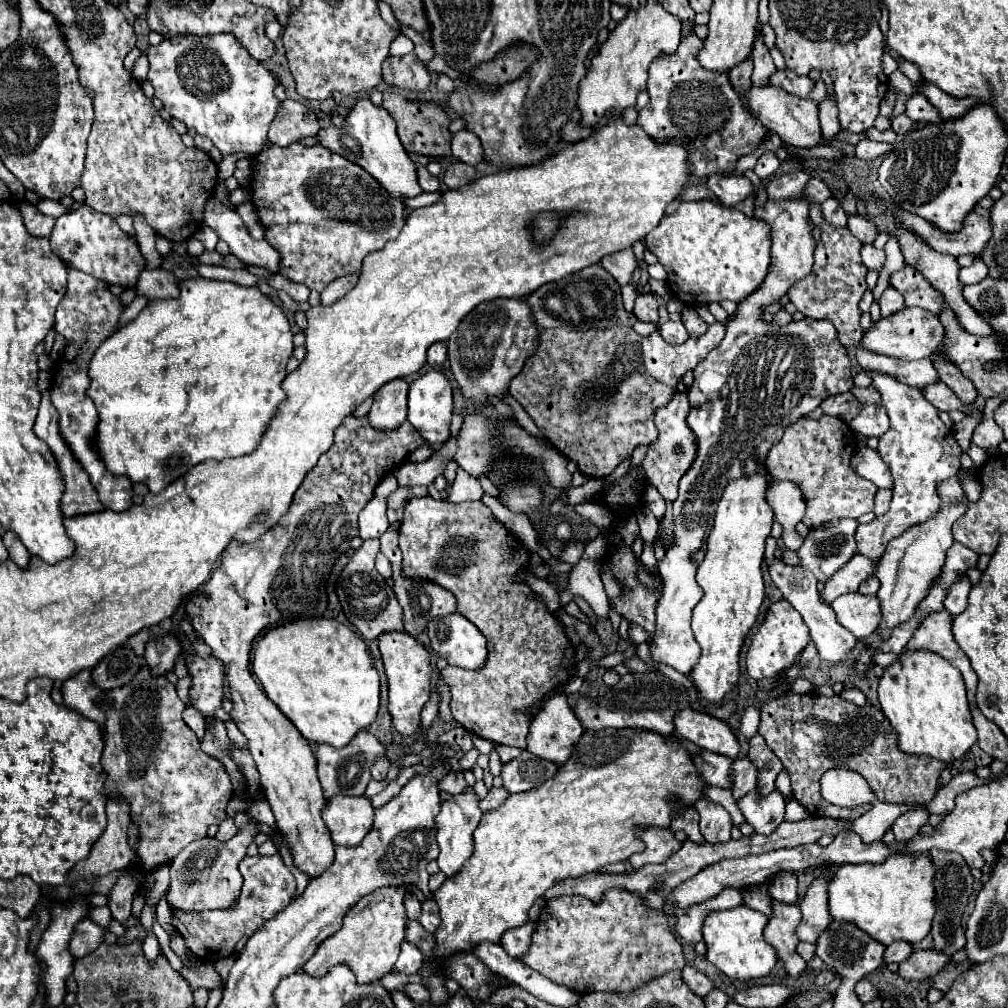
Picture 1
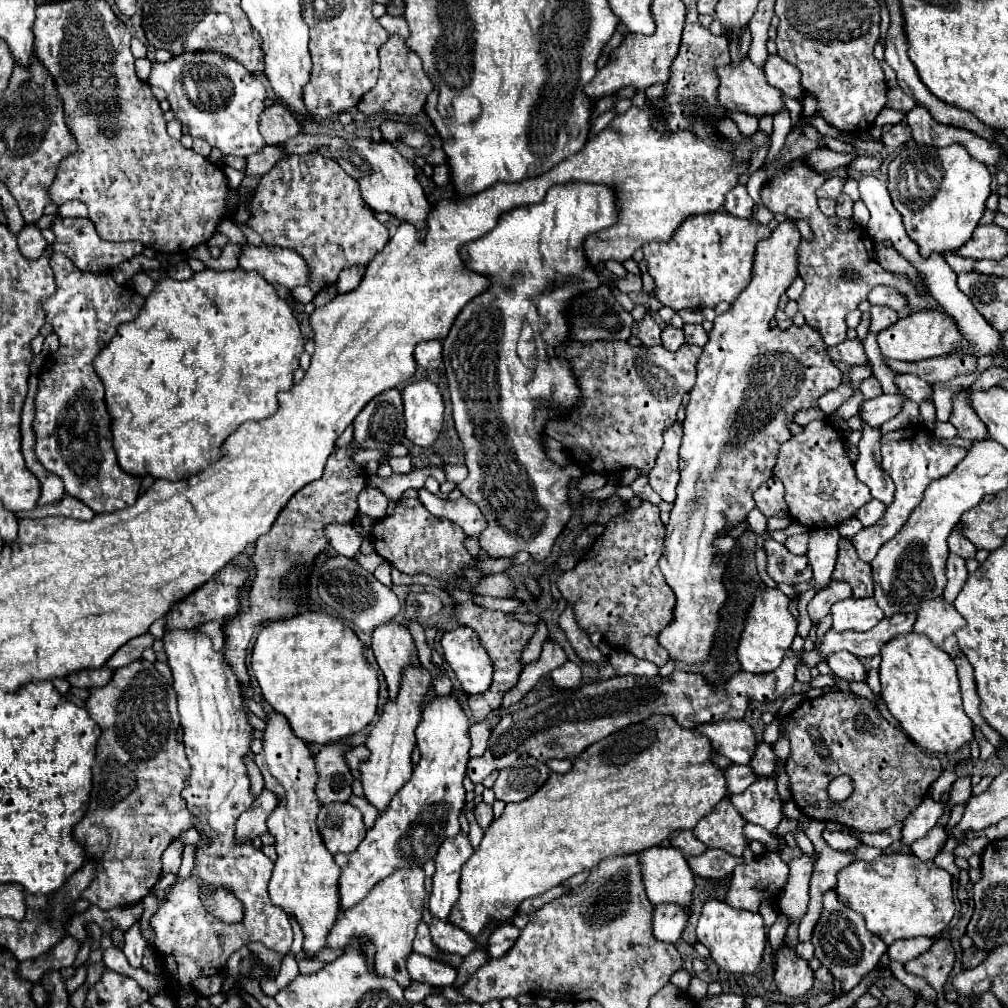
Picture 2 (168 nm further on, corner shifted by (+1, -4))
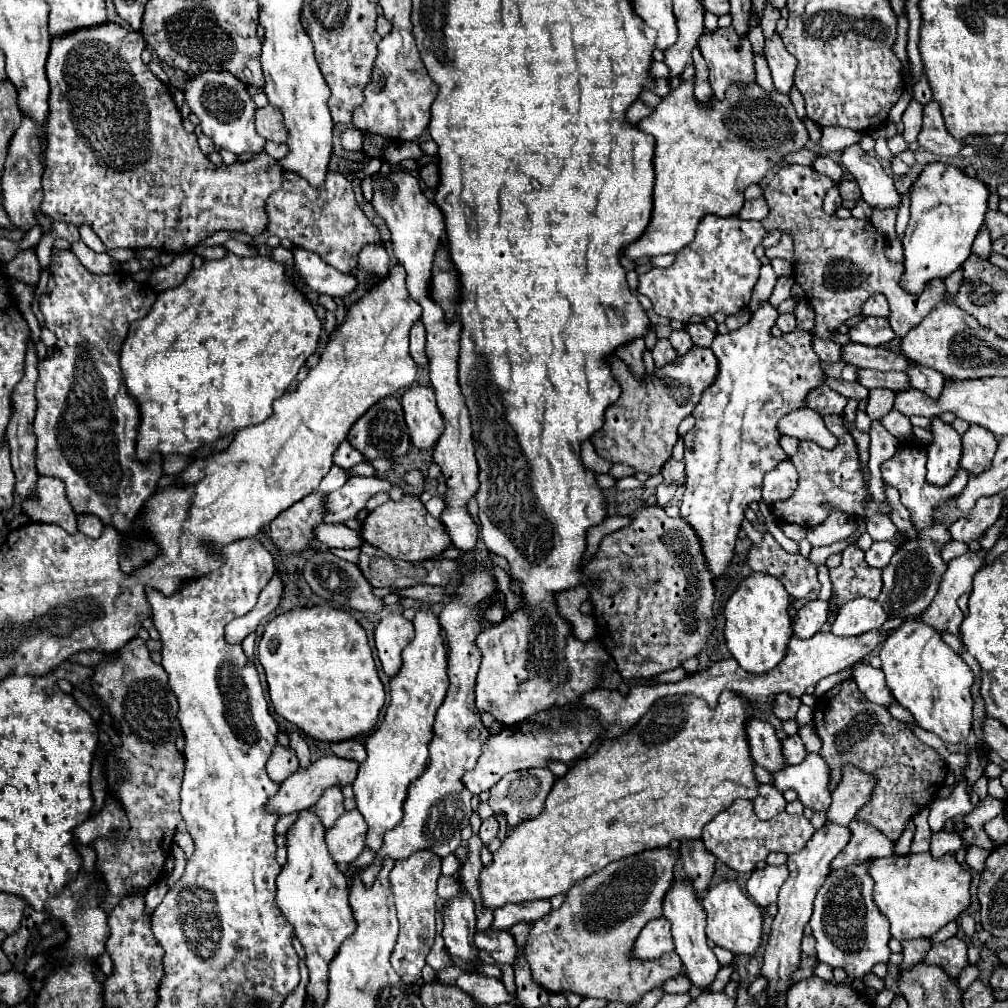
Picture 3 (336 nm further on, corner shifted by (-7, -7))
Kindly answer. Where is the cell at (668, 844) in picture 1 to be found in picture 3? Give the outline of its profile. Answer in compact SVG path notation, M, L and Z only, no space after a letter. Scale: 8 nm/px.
M678 879L672 881L672 885L664 897L664 917L672 923L672 937L674 937L676 953L680 955L680 959L686 967L688 979L698 987L708 987L712 983L712 979L716 977L720 963L706 943L706 933L704 933L706 911L702 909L702 901L700 901L698 893L694 893L694 889L690 889L690 881L678 881Z

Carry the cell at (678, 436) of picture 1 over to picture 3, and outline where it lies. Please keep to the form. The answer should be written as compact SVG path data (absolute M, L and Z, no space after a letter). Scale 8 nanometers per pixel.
M670 457L662 465L662 477L664 477L664 483L682 487L684 485L684 463L678 461L678 459L674 459L674 457Z

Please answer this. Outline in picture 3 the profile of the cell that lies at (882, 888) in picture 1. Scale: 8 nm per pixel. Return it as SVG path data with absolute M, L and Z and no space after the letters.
M916 853L906 857L894 855L888 859L874 859L870 861L868 873L874 879L874 903L890 921L890 935L898 941L930 937L946 923L956 921L960 913L970 905L970 871L950 855L942 859L932 859L930 853Z

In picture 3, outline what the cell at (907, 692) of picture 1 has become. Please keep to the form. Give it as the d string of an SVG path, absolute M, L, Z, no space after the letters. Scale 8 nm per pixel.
M918 619L902 623L880 649L882 671L892 697L906 707L918 727L938 735L944 743L960 743L972 731L972 697L970 687L974 675L964 659L954 653L936 629Z

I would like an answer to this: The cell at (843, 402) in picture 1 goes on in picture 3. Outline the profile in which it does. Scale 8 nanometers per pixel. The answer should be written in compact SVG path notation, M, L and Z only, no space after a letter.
M796 409L794 413L788 413L778 421L778 429L784 435L796 437L796 439L808 439L822 447L834 447L836 439L828 433L824 425L824 417L820 413L814 413L814 409Z

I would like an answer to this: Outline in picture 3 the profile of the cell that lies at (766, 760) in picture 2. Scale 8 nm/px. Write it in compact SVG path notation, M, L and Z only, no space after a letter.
M798 735L786 737L782 741L782 755L784 755L784 761L788 765L798 765L806 757L806 749L804 749L804 745L802 745Z

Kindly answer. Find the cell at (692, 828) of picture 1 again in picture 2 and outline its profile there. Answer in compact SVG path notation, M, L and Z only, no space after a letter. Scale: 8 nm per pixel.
M680 830L680 832L674 832L670 836L670 844L674 848L678 848L684 856L698 856L702 852L706 852L706 846L694 838L692 830Z

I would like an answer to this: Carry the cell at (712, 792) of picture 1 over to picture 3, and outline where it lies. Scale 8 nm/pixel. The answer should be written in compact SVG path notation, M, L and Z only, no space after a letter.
M828 821L824 829L818 829L812 835L812 839L802 847L800 853L788 855L790 877L786 879L778 895L778 915L774 917L774 923L772 923L772 931L770 931L766 953L764 953L764 965L762 965L762 975L768 977L770 981L766 991L786 993L786 989L790 987L788 979L792 971L798 969L798 963L800 963L800 941L804 937L804 927L808 925L810 915L812 915L814 897L818 889L824 885L824 879L828 875L828 865L846 847L848 839L850 839L848 827L840 827Z

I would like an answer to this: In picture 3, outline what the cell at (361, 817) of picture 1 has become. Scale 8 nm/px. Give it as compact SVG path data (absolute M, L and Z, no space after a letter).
M354 809L346 811L334 827L326 831L326 845L334 861L352 863L366 847L366 821Z

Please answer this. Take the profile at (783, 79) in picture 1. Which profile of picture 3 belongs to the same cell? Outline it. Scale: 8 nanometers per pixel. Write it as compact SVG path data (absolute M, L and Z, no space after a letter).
M774 35L772 41L766 41L766 61L772 71L774 87L780 93L790 93L794 87L794 73L798 67L798 61L786 51L780 35Z

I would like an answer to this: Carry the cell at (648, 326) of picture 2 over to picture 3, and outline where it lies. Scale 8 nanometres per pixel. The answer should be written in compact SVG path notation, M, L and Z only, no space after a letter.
M658 339L656 345L654 345L654 349L652 349L652 355L654 355L656 367L660 367L660 365L670 363L670 361L676 359L676 351L674 351L674 347L670 345L668 339Z

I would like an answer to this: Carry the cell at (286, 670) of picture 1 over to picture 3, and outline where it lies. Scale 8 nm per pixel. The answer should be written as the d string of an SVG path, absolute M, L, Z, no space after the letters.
M316 605L310 609L292 609L278 615L264 629L262 641L258 645L258 659L266 673L274 711L312 739L338 743L364 735L378 723L378 715L386 699L384 685L378 677L366 631L350 613L332 609L330 605Z

